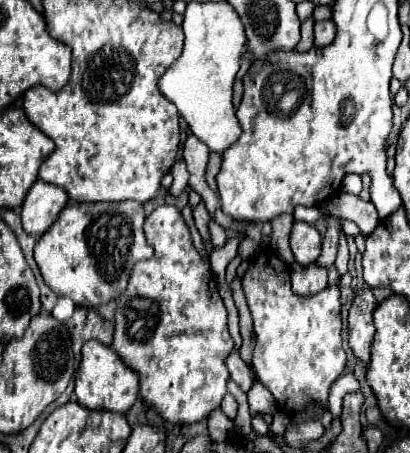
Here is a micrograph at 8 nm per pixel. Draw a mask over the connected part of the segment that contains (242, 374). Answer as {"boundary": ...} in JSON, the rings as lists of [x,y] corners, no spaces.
{"boundary":[[[232,351],[226,359],[226,365],[228,365],[228,371],[230,371],[230,379],[234,383],[238,383],[242,387],[242,391],[248,391],[254,381],[252,381],[252,373],[250,373],[248,365],[240,359],[240,355]]]}

